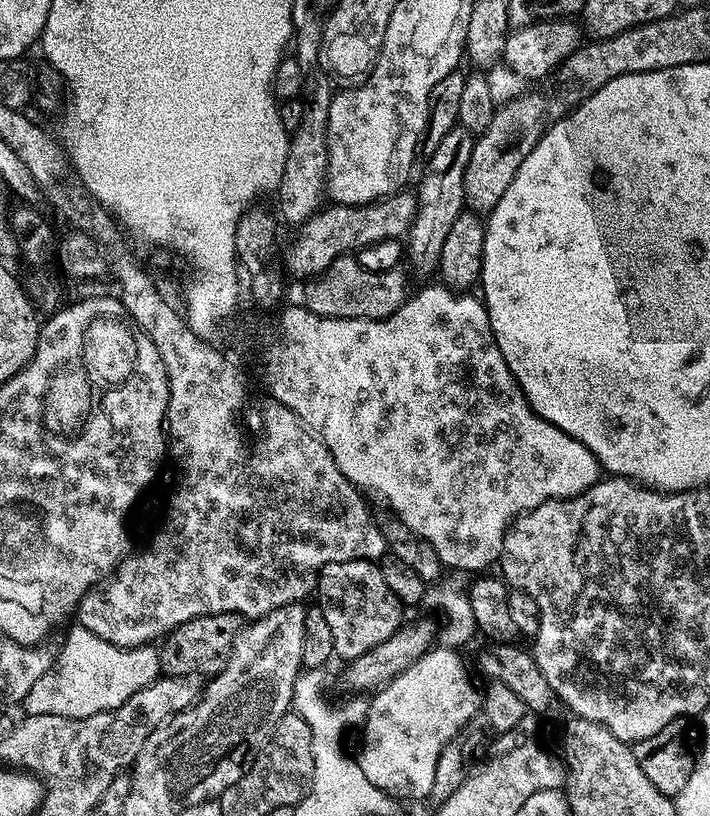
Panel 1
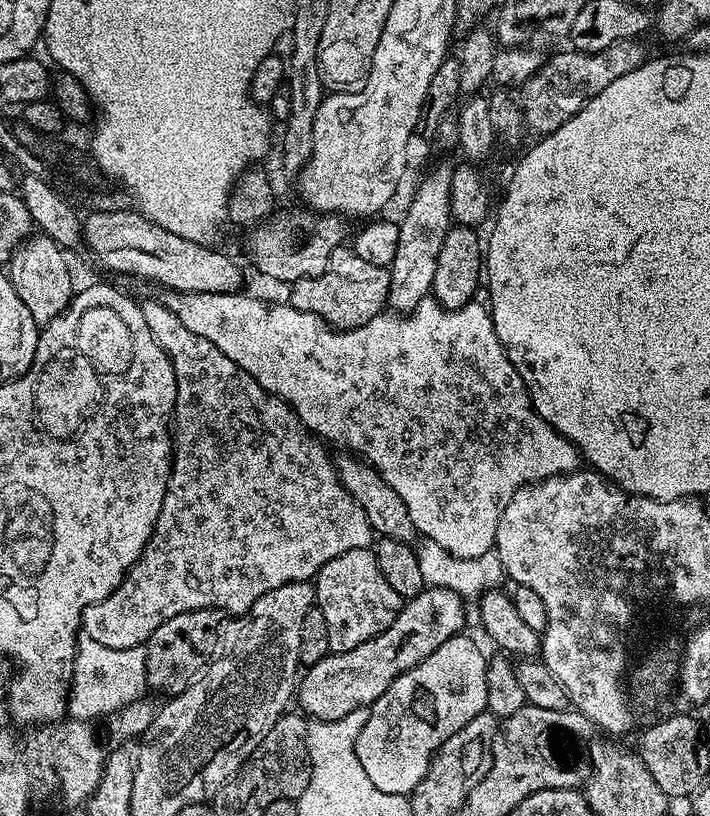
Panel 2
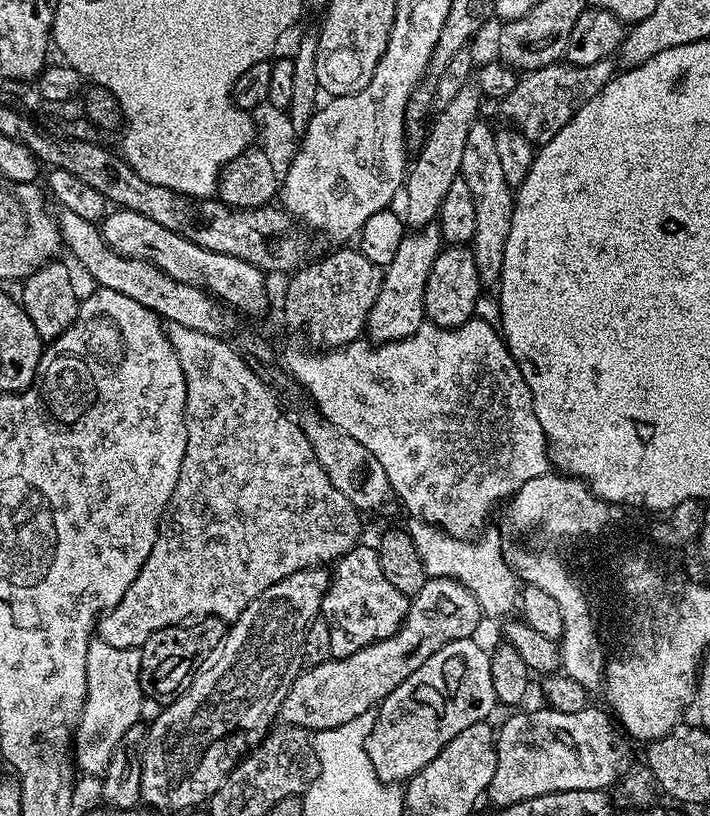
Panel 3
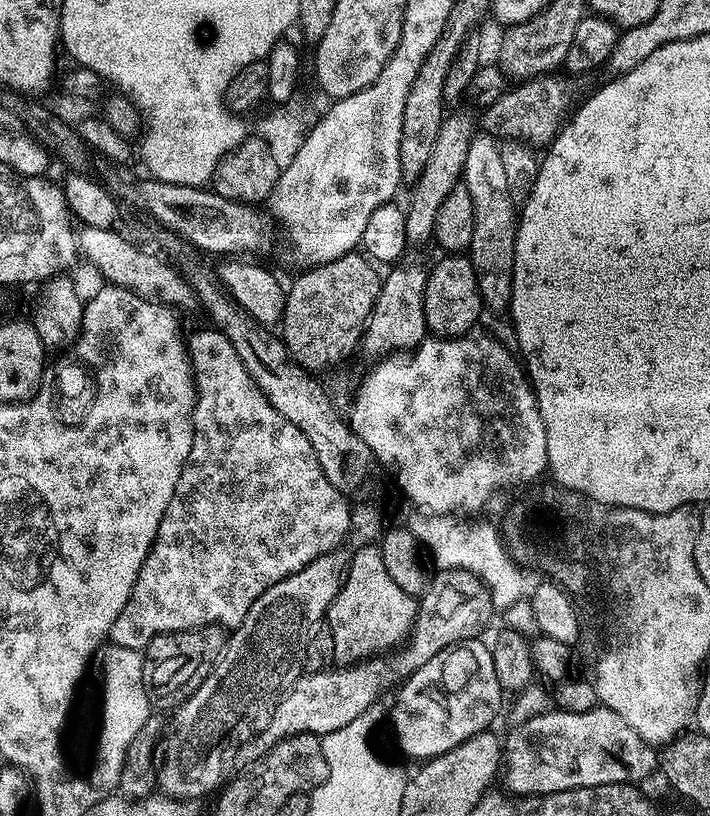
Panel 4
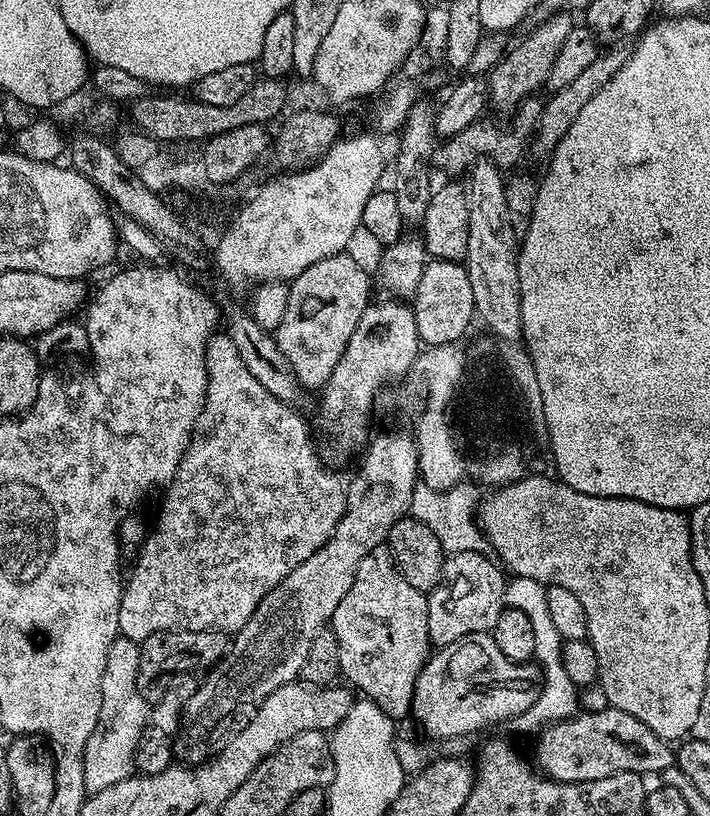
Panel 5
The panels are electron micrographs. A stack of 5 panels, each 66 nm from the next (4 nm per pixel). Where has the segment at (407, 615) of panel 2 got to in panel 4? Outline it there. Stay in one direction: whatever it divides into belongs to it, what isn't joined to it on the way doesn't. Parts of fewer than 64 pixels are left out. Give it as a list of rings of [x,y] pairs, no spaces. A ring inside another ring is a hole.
[[[462,568],[437,571],[431,577],[424,595],[419,597],[411,637],[403,645],[402,650],[395,653],[396,660],[369,658],[359,664],[336,670],[340,672],[309,671],[301,675],[300,679],[277,700],[275,708],[272,709],[272,717],[259,733],[261,749],[267,750],[279,740],[299,732],[309,732],[322,738],[334,730],[342,730],[342,726],[354,722],[358,714],[377,703],[380,691],[387,684],[397,683],[396,675],[399,672],[404,672],[405,677],[410,677],[422,666],[426,666],[426,662],[430,662],[434,654],[455,644],[461,644],[464,640],[479,637],[480,631],[487,626],[492,614],[494,607],[488,585],[478,575]]]

